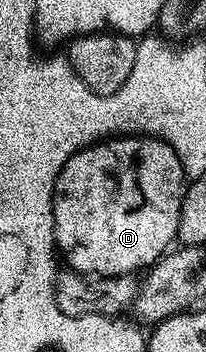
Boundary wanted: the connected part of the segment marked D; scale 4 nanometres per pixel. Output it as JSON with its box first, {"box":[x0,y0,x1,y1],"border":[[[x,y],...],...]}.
{"box":[51,135,188,275],"border":[[[124,135],[84,147],[65,161],[55,182],[51,212],[58,254],[67,258],[66,266],[70,270],[84,275],[130,275],[150,268],[167,254],[167,239],[178,236],[188,186],[187,174],[177,165],[175,150],[164,139]]]}

